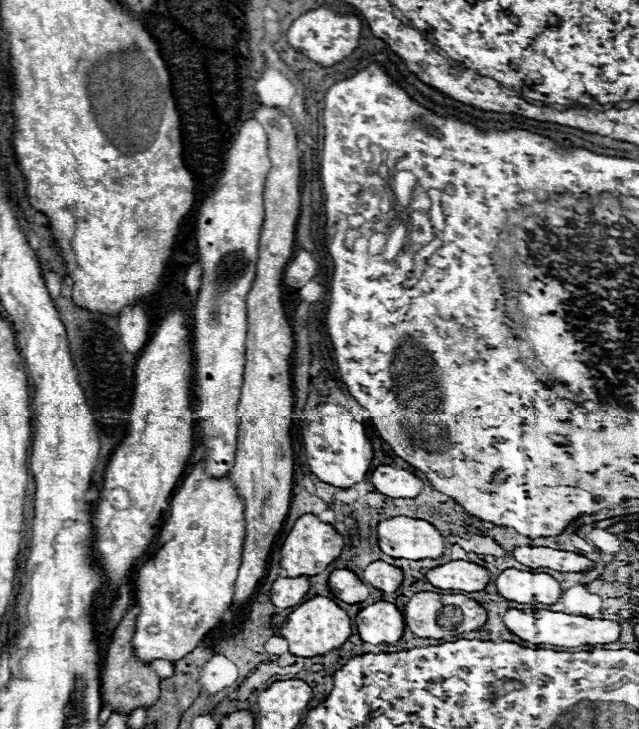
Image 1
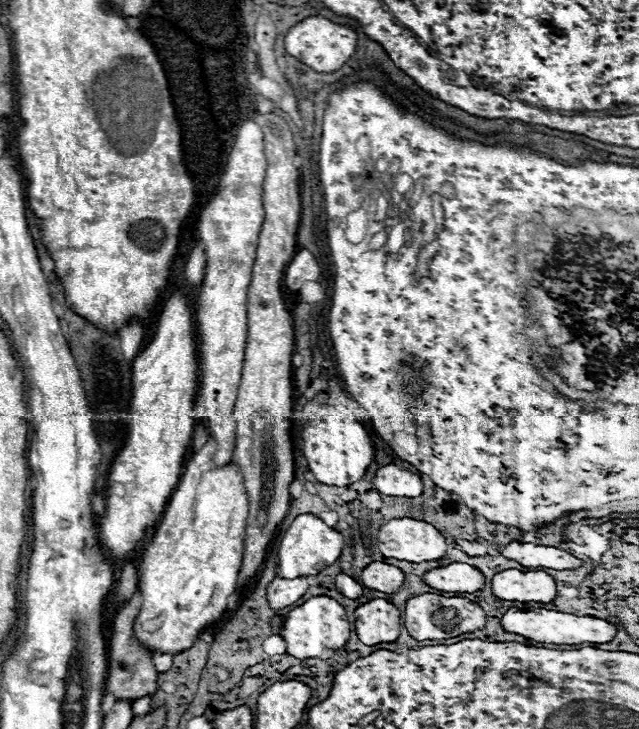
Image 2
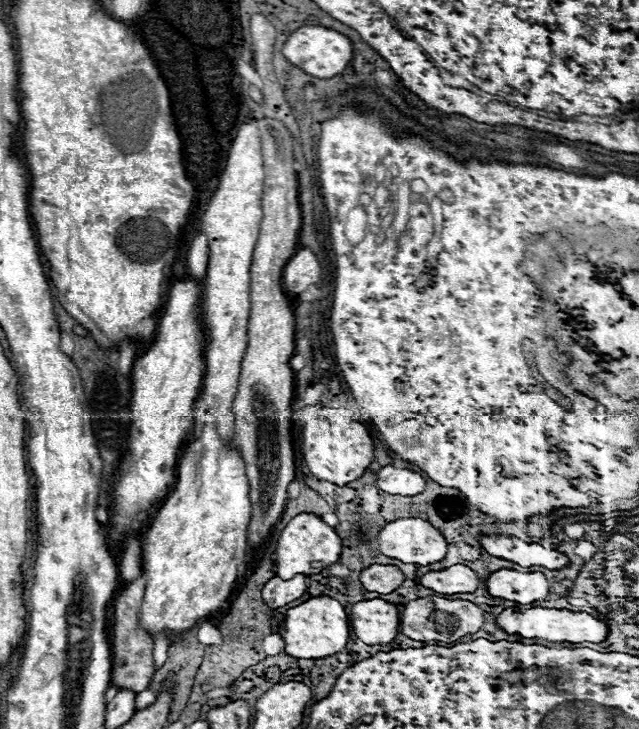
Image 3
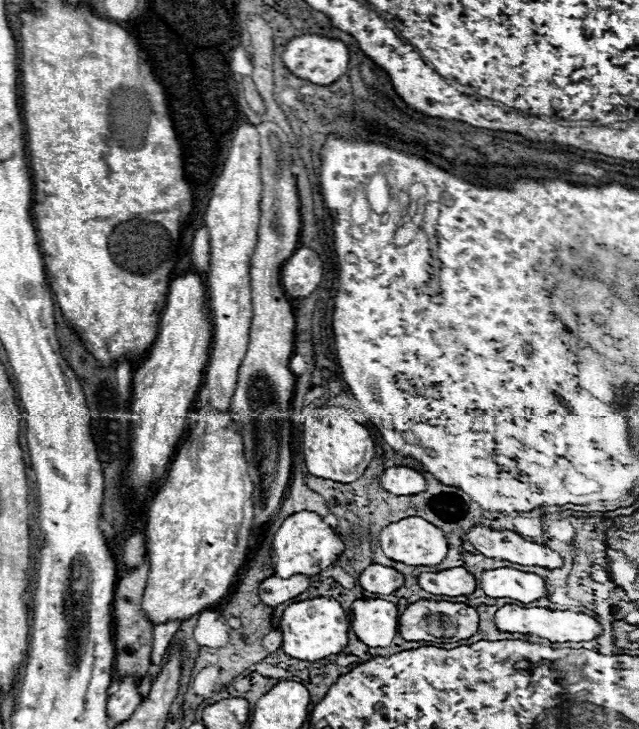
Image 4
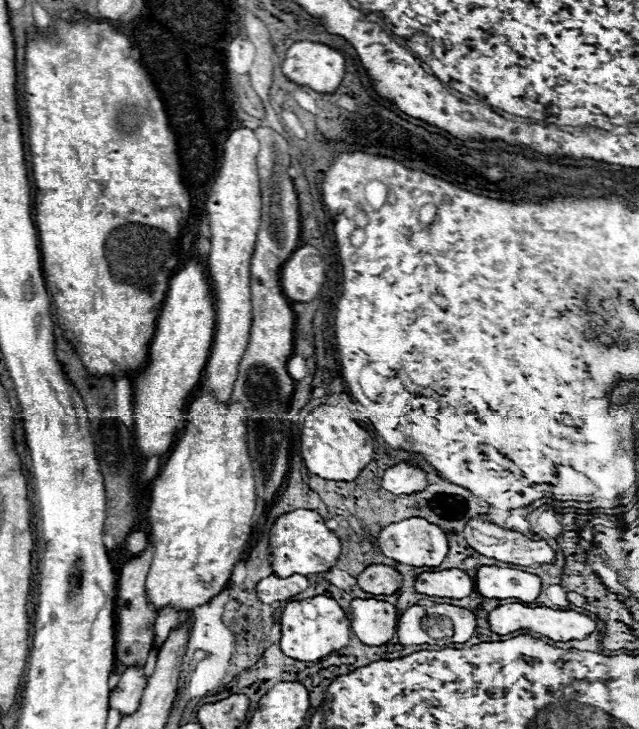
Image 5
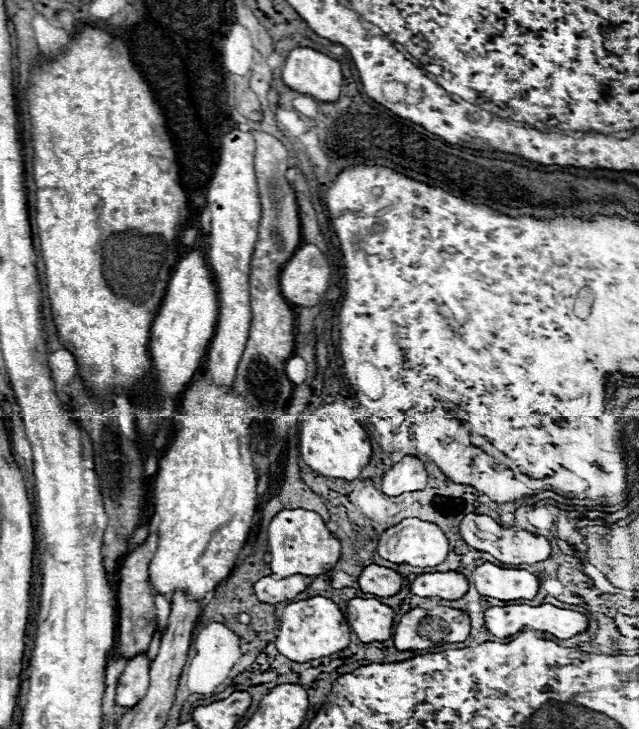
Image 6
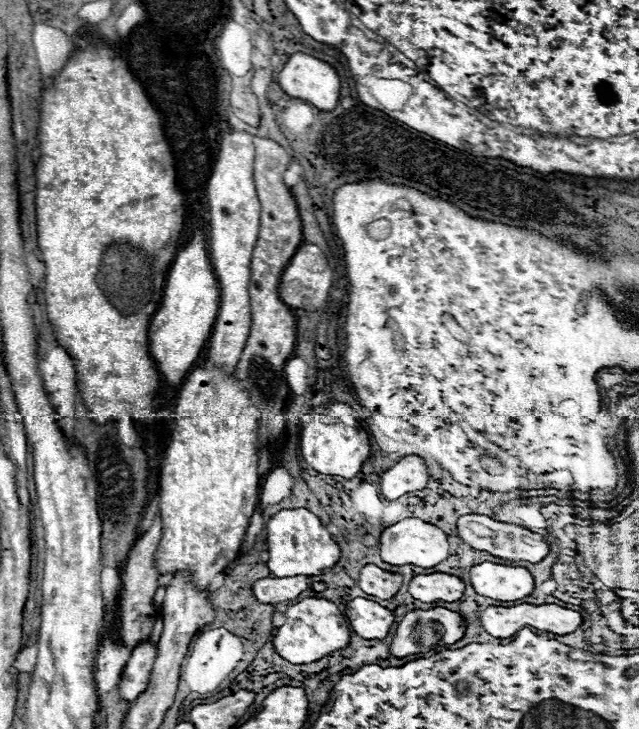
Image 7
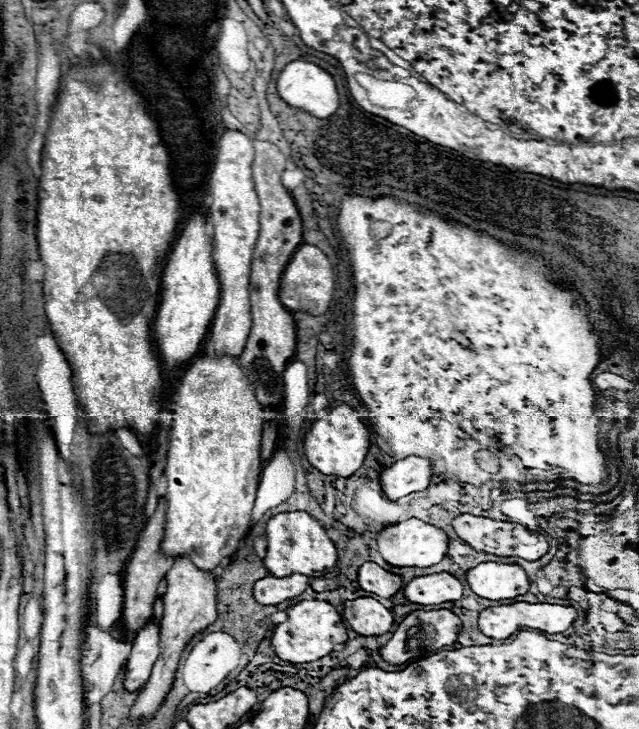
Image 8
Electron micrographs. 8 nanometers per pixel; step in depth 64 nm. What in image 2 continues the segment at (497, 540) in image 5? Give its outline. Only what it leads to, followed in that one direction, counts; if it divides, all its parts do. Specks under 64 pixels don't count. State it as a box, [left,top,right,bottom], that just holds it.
[500,542,582,570]

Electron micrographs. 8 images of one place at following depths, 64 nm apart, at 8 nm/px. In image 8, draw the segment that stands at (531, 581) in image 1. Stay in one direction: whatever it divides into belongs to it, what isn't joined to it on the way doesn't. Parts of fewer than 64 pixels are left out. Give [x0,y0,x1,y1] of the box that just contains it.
[466,562,530,600]

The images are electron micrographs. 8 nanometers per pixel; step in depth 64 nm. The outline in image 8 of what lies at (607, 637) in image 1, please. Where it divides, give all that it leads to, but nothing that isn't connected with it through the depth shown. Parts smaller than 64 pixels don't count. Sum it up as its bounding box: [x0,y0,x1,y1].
[478,602,576,640]

